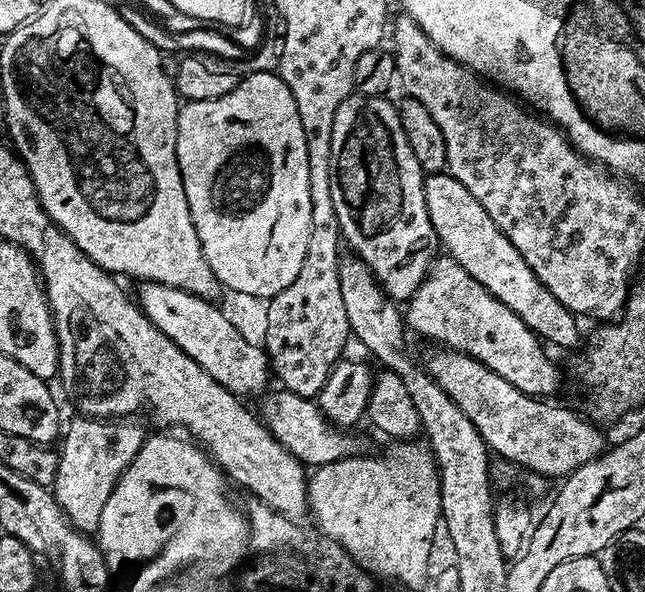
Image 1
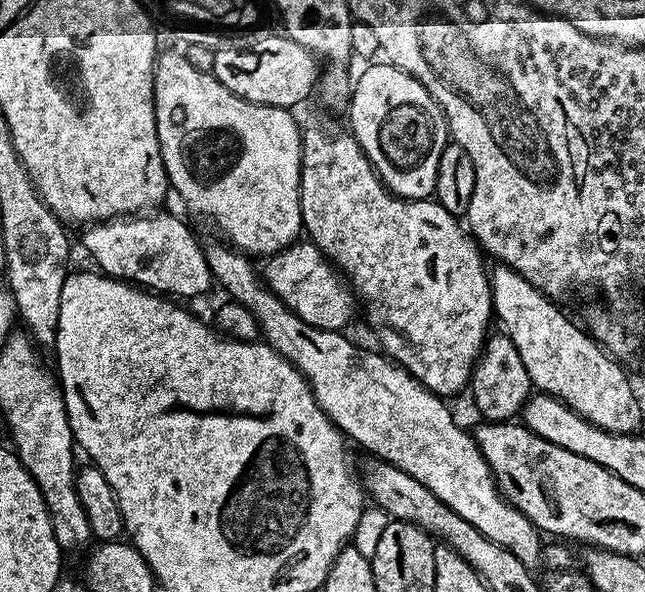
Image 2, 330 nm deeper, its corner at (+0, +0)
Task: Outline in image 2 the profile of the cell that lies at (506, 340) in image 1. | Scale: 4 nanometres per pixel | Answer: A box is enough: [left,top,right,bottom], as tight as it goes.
[300,120,494,398]

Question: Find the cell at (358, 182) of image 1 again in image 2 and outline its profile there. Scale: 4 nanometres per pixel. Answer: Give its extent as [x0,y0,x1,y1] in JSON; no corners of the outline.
[346,63,450,200]

